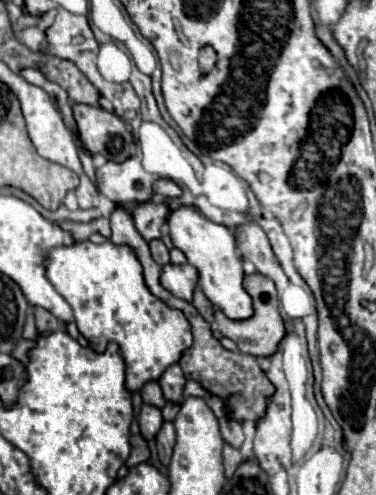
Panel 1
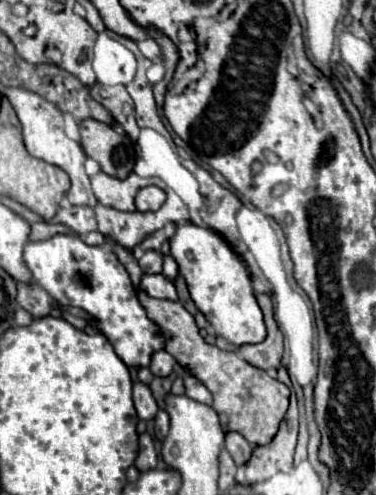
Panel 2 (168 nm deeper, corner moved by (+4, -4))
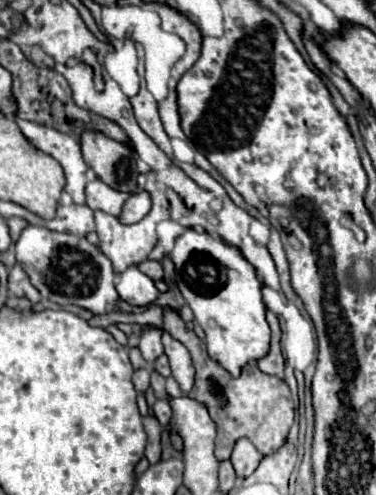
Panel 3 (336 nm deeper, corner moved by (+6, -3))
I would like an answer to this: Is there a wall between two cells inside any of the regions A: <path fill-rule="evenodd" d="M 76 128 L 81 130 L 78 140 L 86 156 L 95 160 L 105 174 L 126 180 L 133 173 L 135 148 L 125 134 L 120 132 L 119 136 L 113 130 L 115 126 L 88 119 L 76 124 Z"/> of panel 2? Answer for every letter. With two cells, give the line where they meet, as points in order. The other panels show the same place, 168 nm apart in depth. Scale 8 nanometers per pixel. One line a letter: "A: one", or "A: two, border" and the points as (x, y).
A: one

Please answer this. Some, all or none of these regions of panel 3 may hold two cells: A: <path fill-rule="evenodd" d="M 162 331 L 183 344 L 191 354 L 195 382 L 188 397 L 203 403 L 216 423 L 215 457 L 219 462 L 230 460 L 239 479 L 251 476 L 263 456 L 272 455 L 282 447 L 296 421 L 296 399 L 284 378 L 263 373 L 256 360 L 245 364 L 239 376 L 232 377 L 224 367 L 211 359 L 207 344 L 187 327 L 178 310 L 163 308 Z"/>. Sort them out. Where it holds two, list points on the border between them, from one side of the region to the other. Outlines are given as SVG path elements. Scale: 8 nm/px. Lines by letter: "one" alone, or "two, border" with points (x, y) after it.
A: two, border (263, 455), (243, 436), (232, 446), (230, 459)

